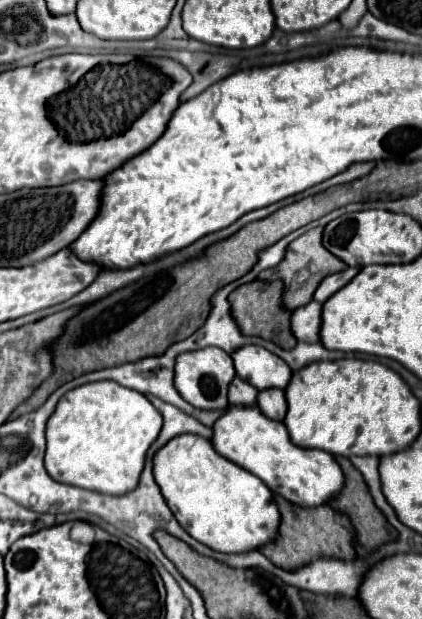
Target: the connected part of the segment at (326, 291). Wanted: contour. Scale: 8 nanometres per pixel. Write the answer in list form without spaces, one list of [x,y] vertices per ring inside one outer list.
[[[345,269],[345,271],[339,271],[339,273],[333,273],[333,275],[325,277],[325,279],[319,283],[313,299],[319,301],[319,303],[325,303],[333,293],[337,293],[343,285],[347,285],[357,273],[359,273],[359,269]]]

